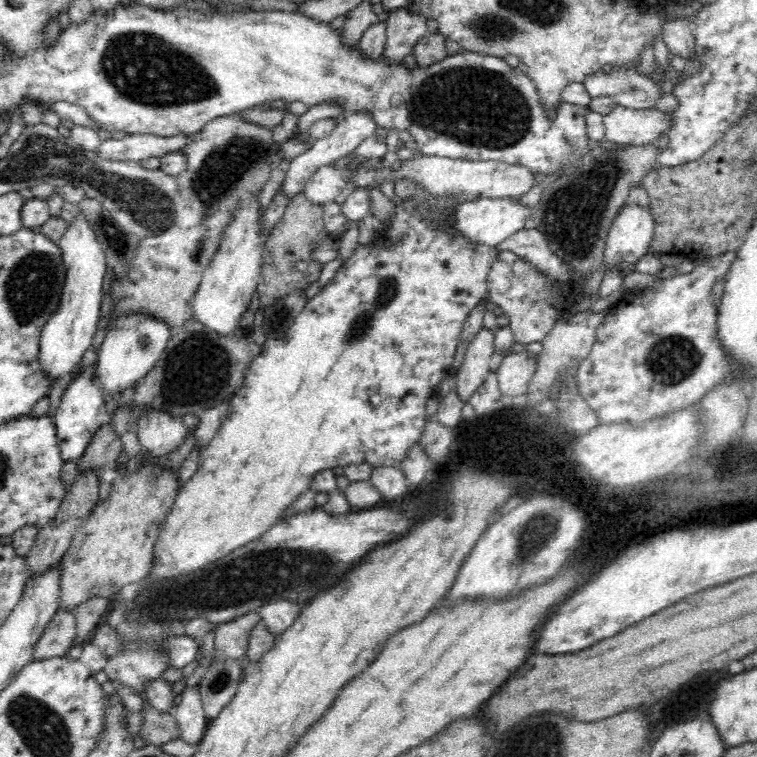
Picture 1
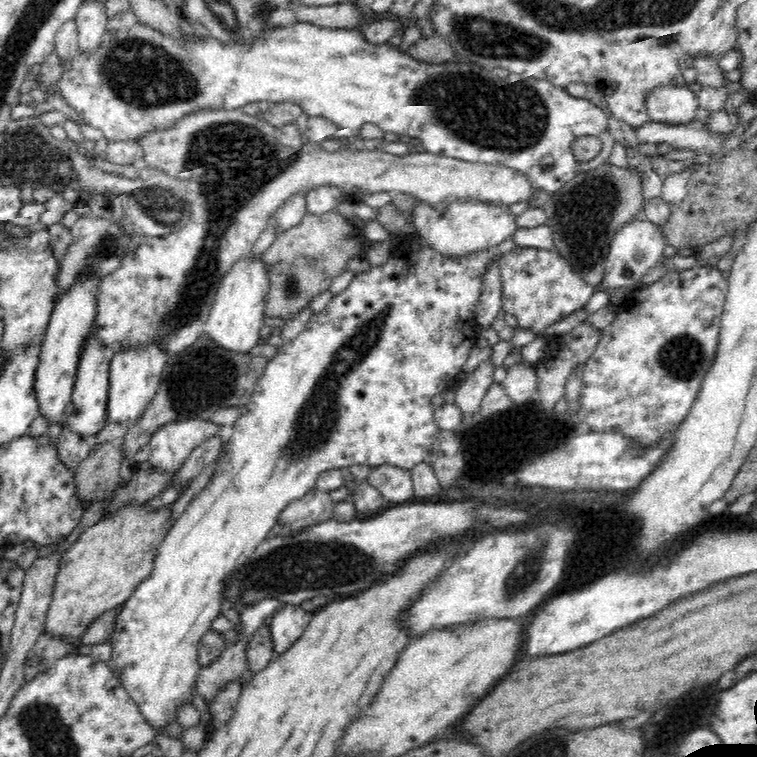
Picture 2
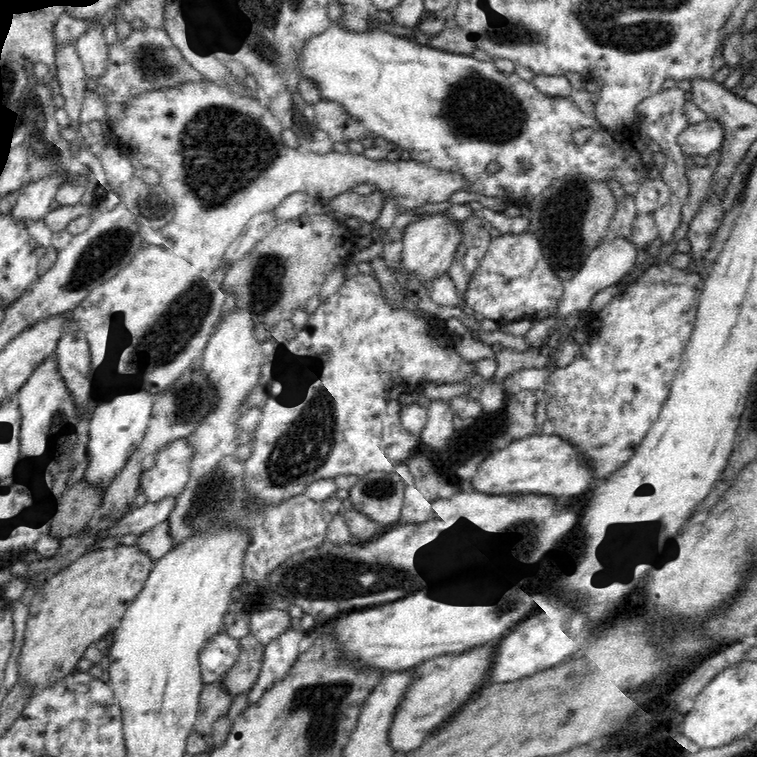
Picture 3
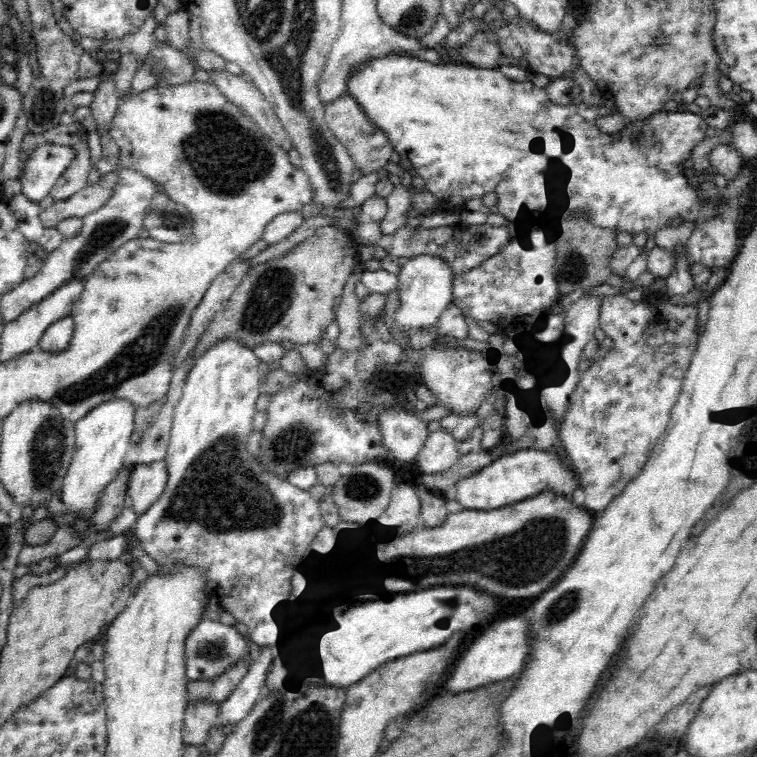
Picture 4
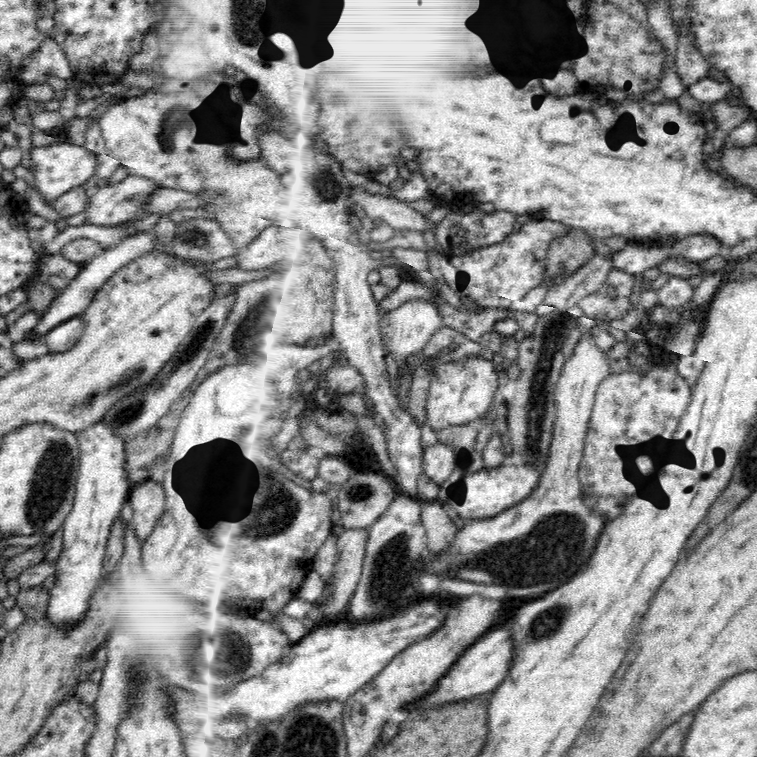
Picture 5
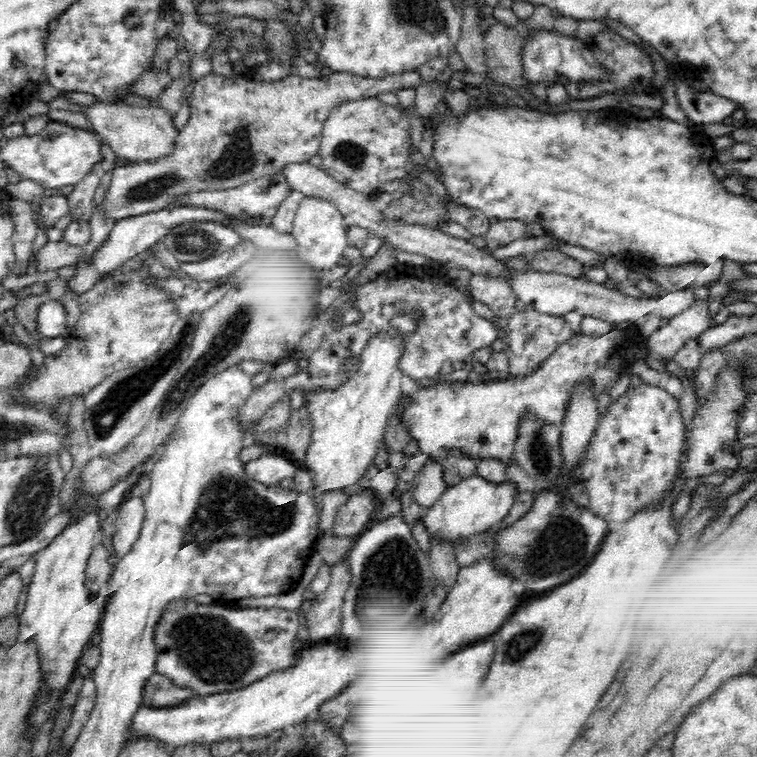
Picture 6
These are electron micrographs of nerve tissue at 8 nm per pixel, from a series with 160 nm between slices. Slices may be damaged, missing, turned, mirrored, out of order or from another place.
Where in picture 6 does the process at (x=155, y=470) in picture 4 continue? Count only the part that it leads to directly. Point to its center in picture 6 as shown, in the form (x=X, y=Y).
(x=131, y=515)

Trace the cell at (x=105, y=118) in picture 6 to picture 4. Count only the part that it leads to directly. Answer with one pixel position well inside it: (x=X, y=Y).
(x=133, y=313)

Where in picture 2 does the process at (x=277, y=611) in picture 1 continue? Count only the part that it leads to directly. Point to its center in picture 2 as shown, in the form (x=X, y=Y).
(x=288, y=625)

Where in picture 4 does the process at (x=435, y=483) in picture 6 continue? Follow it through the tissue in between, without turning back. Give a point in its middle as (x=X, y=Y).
(x=441, y=453)

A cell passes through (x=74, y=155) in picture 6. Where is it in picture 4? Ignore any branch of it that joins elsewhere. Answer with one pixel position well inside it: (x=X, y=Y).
(x=48, y=162)

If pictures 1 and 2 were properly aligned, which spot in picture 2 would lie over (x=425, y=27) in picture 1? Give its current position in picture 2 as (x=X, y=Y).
(x=413, y=30)

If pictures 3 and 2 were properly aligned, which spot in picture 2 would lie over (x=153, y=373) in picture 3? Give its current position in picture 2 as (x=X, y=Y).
(x=156, y=362)

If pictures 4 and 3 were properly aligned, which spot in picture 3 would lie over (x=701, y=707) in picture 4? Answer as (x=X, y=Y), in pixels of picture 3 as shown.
(x=692, y=699)

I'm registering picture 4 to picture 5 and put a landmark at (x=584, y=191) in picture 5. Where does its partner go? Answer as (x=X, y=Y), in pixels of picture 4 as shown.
(x=591, y=199)

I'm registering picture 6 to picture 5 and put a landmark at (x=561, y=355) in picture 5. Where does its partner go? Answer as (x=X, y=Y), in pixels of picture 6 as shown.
(x=544, y=362)

